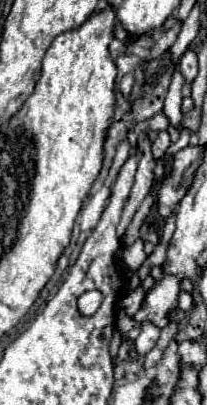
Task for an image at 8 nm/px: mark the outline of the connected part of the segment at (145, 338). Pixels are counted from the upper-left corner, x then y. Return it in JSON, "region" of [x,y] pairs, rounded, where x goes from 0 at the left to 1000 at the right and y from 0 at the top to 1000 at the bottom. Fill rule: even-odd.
{"region":[[[700,795],[700,800],[681,805],[671,835],[652,840],[652,864],[662,864],[662,874],[671,874],[671,879],[710,874],[710,869],[749,854],[758,835],[768,835],[768,815],[758,815],[729,795]]]}

